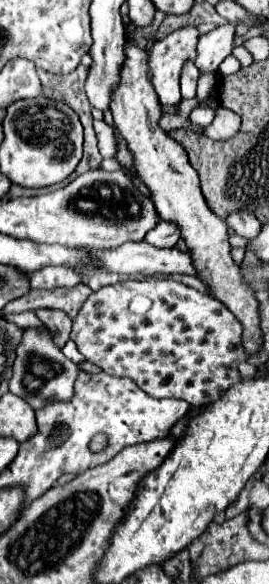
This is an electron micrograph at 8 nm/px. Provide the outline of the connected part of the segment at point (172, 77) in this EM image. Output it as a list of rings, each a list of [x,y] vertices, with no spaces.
[[[196,27],[176,29],[162,41],[156,41],[150,57],[152,85],[160,97],[162,105],[178,105],[180,103],[180,71],[184,61],[196,59],[196,45],[200,33]]]

